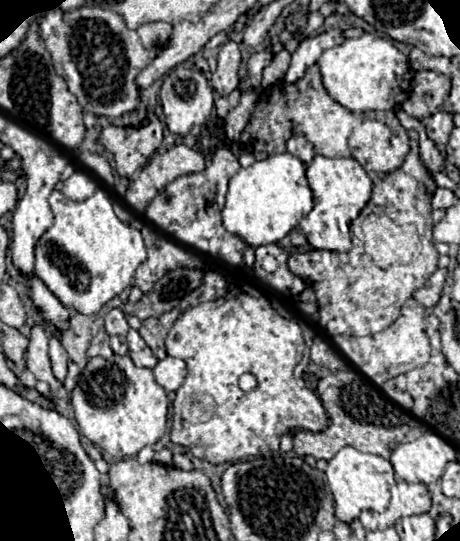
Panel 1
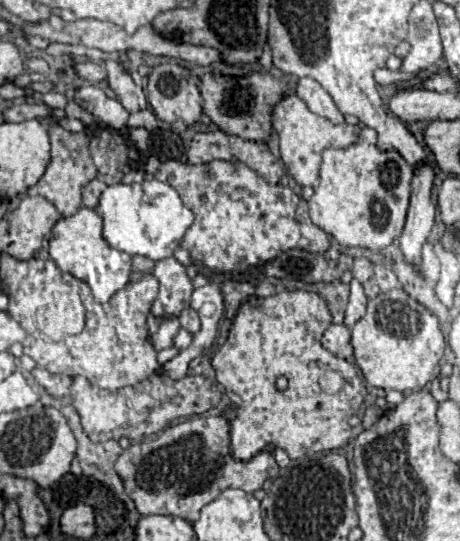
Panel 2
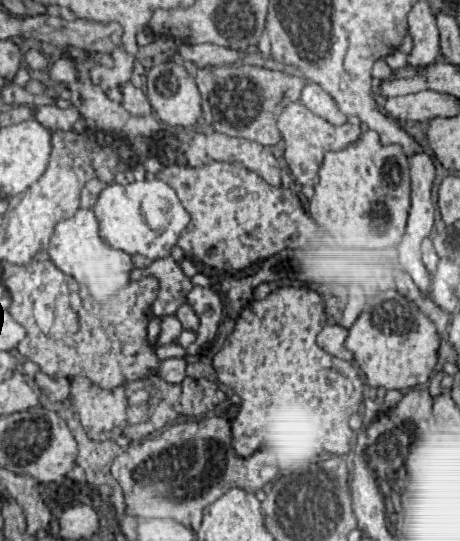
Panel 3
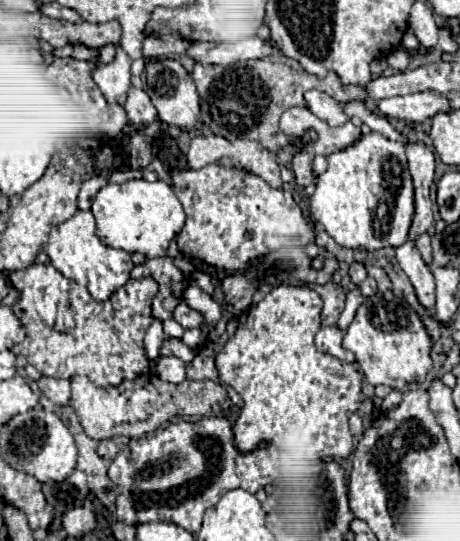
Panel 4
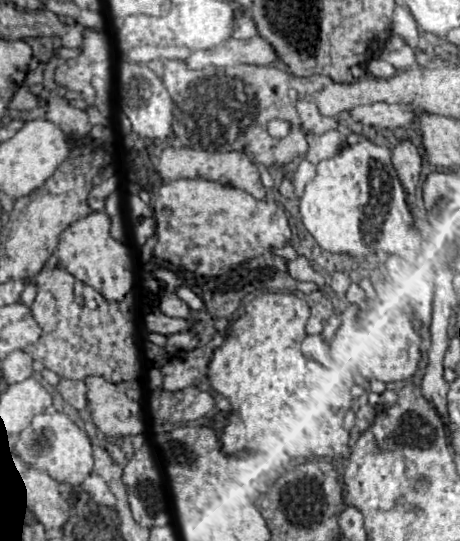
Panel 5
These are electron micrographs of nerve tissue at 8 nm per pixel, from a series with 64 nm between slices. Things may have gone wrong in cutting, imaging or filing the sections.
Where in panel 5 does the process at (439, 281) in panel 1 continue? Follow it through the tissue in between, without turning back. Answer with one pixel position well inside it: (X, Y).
(74, 393)

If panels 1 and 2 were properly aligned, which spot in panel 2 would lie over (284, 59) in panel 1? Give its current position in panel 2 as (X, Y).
(72, 106)

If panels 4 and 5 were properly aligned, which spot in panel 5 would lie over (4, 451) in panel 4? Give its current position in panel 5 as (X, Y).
(16, 452)

